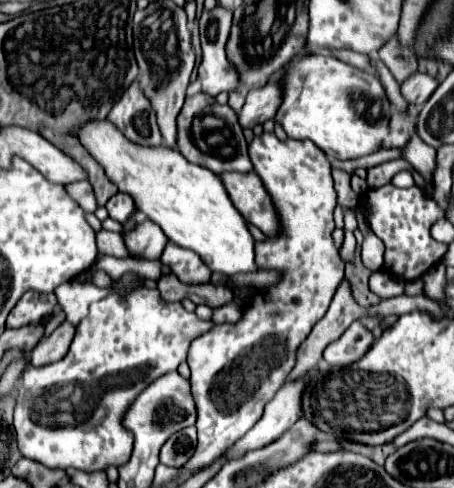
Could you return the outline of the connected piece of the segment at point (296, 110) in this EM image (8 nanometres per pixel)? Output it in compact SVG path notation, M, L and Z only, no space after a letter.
M324 53L294 57L284 73L284 101L276 121L290 139L310 139L328 159L358 159L384 147L392 105L380 79Z

